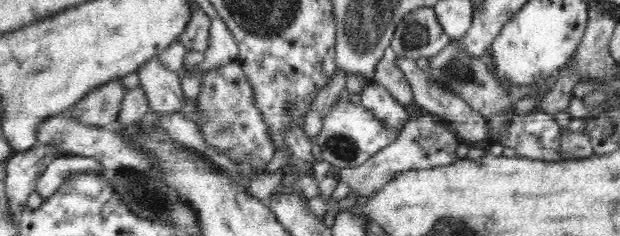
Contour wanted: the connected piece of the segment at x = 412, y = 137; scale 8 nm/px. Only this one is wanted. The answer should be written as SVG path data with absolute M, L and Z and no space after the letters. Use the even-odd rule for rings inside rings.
M432 114L410 117L400 129L400 135L396 137L388 147L377 151L366 163L353 168L341 168L339 181L351 187L351 194L360 197L372 197L376 191L382 189L394 175L404 171L432 169L438 166L450 165L459 160L456 149L462 143L457 133L450 128L446 121L434 121Z

